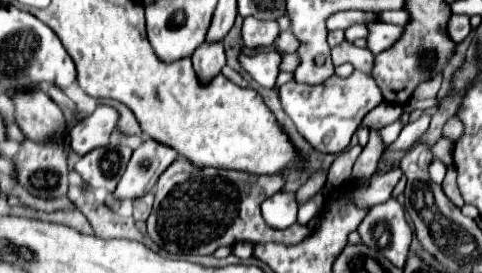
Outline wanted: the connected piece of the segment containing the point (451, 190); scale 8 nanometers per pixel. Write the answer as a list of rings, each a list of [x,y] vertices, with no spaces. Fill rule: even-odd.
[[[448,165],[448,173],[446,173],[446,179],[444,179],[444,183],[442,183],[442,189],[444,189],[446,197],[448,197],[454,205],[458,205],[459,208],[464,205],[462,195],[460,195],[458,185],[456,185],[456,169],[454,169],[454,165]]]

